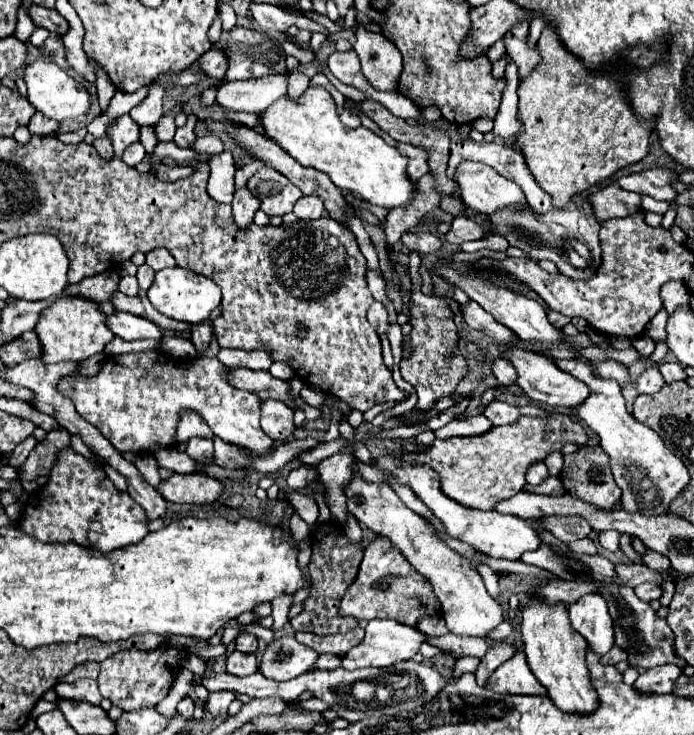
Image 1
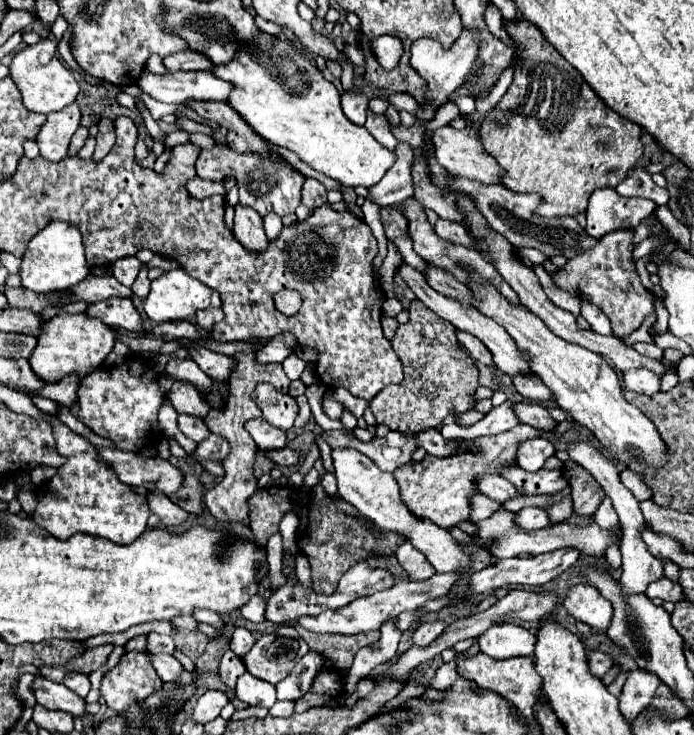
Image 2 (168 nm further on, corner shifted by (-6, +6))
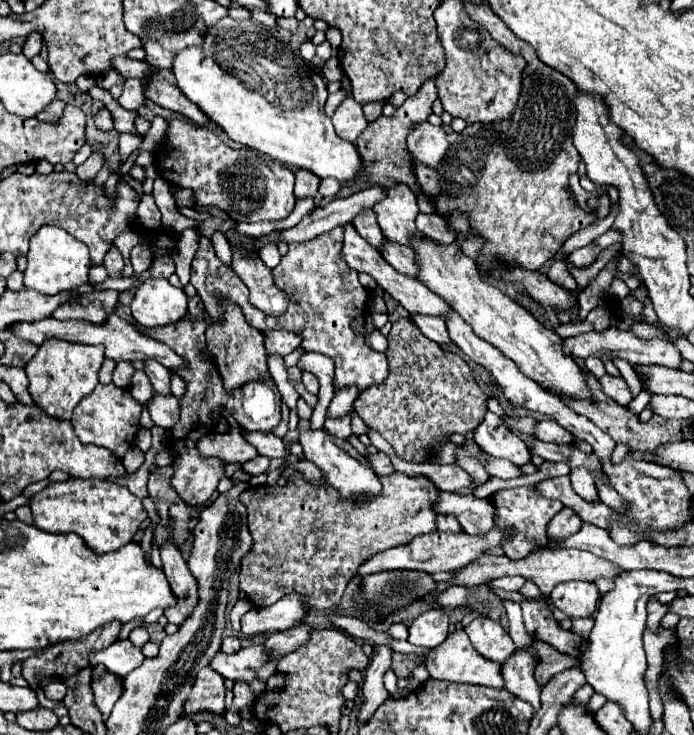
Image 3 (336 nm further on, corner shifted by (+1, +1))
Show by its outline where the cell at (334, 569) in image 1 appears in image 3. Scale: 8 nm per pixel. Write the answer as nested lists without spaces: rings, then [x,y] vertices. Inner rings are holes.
[[[300,471],[290,475],[284,487],[248,487],[240,495],[240,501],[248,509],[248,529],[254,539],[252,551],[242,559],[240,565],[240,589],[246,593],[246,597],[254,605],[266,607],[274,605],[278,599],[282,599],[282,595],[298,593],[310,599],[310,607],[320,611],[332,609],[340,603],[348,581],[356,575],[358,567],[366,559],[390,547],[406,545],[410,539],[422,533],[436,531],[438,513],[434,513],[430,505],[436,501],[438,489],[432,481],[426,477],[408,477],[396,471],[378,479],[382,479],[382,495],[378,495],[378,499],[370,499],[366,507],[346,503],[346,499],[342,499],[342,495],[338,495],[338,491],[334,491],[324,477],[318,481],[308,481]]]

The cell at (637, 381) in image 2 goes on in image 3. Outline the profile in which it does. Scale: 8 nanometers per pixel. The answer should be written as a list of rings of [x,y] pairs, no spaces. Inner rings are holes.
[[[604,375],[600,379],[600,385],[602,385],[602,391],[606,391],[606,395],[610,399],[616,399],[616,403],[622,403],[622,405],[628,405],[632,401],[632,395],[630,395],[630,389],[626,385],[626,381],[622,377],[612,377],[612,375]]]

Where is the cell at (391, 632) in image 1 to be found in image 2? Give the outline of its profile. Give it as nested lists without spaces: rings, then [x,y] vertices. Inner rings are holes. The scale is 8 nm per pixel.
[[[425,620],[411,632],[411,642],[415,646],[429,646],[445,630],[445,626],[447,624],[443,620]]]

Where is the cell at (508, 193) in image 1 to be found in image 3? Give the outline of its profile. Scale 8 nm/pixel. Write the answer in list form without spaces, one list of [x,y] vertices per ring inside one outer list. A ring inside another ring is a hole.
[[[428,121],[414,125],[406,137],[406,145],[410,155],[428,167],[438,167],[448,149],[444,129],[434,127]]]

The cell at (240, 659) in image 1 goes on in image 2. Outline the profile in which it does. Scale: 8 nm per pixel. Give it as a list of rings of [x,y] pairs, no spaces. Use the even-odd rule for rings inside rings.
[[[227,650],[221,658],[221,664],[219,664],[219,674],[221,674],[221,680],[229,686],[229,688],[235,688],[235,680],[237,676],[245,674],[245,664],[241,662],[241,656],[233,654],[233,650]]]

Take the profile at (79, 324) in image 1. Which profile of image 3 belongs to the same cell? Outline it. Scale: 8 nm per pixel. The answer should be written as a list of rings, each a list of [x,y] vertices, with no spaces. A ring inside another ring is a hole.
[[[50,339],[38,347],[38,353],[28,361],[26,375],[34,403],[48,415],[60,421],[70,421],[74,407],[98,385],[98,371],[104,361],[104,347],[76,345],[62,339]]]

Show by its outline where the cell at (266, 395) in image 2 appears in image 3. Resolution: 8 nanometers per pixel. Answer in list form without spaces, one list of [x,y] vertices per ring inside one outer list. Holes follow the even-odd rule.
[[[184,317],[178,323],[164,325],[158,329],[146,329],[146,327],[138,327],[138,325],[134,325],[134,327],[142,335],[152,335],[152,339],[166,343],[176,355],[182,355],[186,359],[186,367],[180,367],[178,371],[174,371],[176,375],[180,375],[186,381],[186,393],[180,399],[180,409],[182,409],[180,421],[170,431],[168,449],[174,457],[174,461],[172,461],[174,475],[172,475],[170,483],[172,483],[174,491],[180,495],[180,499],[184,499],[184,503],[202,505],[214,495],[218,481],[224,477],[224,467],[216,467],[214,457],[202,457],[202,455],[198,455],[198,449],[196,449],[198,439],[202,439],[206,433],[212,431],[212,415],[226,411],[228,415],[232,415],[238,421],[240,427],[246,427],[246,431],[270,431],[272,427],[276,427],[280,423],[280,405],[282,405],[280,393],[272,379],[258,379],[258,381],[244,383],[234,393],[224,391],[222,377],[216,369],[216,361],[206,349],[204,331],[206,331],[208,323],[204,319]]]

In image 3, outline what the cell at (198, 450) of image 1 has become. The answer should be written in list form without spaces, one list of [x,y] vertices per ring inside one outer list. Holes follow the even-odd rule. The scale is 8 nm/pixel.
[[[154,393],[148,401],[148,413],[152,417],[152,421],[158,425],[158,427],[164,427],[164,429],[172,429],[174,423],[178,421],[180,417],[180,405],[178,405],[178,399],[174,395],[160,395],[160,393]]]

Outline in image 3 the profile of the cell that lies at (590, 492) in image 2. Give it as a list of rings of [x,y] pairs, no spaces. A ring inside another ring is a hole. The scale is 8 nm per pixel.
[[[564,507],[550,523],[548,523],[548,539],[566,539],[566,535],[572,535],[580,531],[582,519],[568,507]]]

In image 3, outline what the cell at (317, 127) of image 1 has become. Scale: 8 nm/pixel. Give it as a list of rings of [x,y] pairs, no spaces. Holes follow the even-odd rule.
[[[222,17],[214,27],[206,29],[202,47],[186,47],[184,51],[176,51],[172,73],[176,77],[178,89],[192,103],[196,103],[212,123],[216,123],[232,141],[240,143],[242,147],[270,155],[280,163],[308,169],[322,179],[336,177],[340,183],[352,181],[362,167],[362,159],[352,143],[340,139],[334,133],[332,121],[324,113],[328,89],[322,75],[300,65],[306,61],[292,49],[290,43],[278,41],[274,35],[266,35],[266,39],[262,39],[264,43],[260,43],[258,35],[254,41],[254,31],[264,29],[256,27],[252,19]]]

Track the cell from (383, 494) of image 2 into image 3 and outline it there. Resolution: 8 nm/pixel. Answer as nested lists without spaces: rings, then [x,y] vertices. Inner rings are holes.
[[[300,419],[300,421],[298,421],[298,431],[300,431],[298,441],[300,441],[302,449],[304,449],[304,457],[306,457],[308,461],[312,461],[316,467],[320,467],[320,471],[326,475],[326,481],[328,481],[342,497],[350,497],[350,499],[358,499],[358,497],[362,497],[362,495],[374,497],[374,495],[378,495],[378,493],[382,491],[382,485],[380,485],[380,481],[378,481],[378,475],[376,475],[370,467],[366,467],[366,465],[358,463],[356,459],[352,459],[352,457],[350,457],[348,453],[344,453],[340,447],[336,447],[336,445],[332,443],[330,435],[328,435],[324,429],[316,429],[316,431],[314,431],[314,429],[310,427],[310,421],[308,421],[308,419]]]

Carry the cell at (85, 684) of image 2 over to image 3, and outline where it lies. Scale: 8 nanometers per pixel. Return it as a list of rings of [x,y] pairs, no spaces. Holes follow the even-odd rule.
[[[62,681],[48,683],[48,685],[44,687],[44,695],[46,695],[46,699],[50,699],[50,701],[62,701],[64,695],[66,695],[66,685],[64,685]]]

